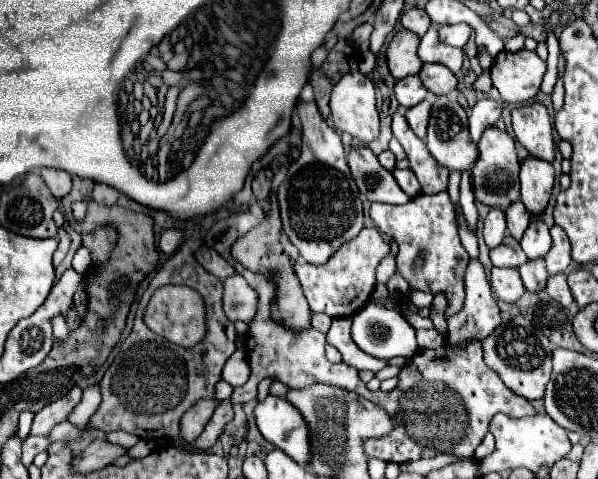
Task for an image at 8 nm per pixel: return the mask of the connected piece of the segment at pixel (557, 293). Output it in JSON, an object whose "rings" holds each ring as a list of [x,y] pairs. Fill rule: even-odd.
{"rings":[[[566,274],[550,276],[550,278],[548,278],[548,284],[546,284],[546,292],[548,292],[554,300],[558,300],[562,306],[566,306],[566,308],[574,302],[572,292],[570,292],[570,288],[568,288],[568,284],[566,284]]]}

